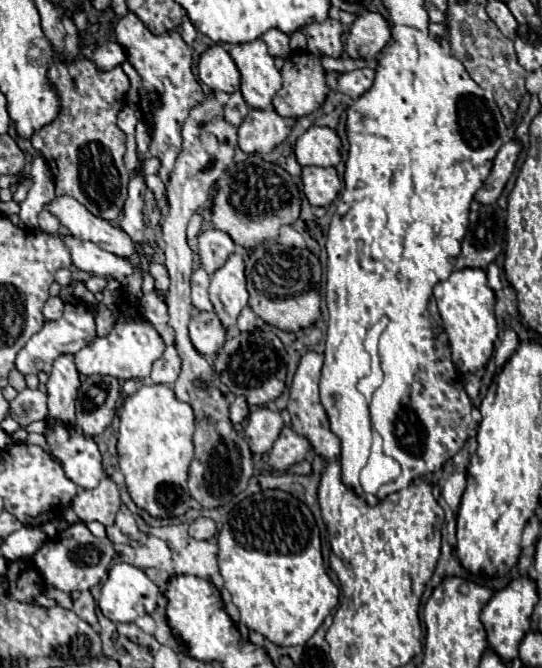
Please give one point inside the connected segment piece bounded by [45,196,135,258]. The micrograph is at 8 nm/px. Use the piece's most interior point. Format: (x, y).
(75, 217)

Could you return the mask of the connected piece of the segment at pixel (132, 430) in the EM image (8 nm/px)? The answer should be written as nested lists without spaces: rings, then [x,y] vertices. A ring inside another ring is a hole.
[[[141,386],[133,396],[127,396],[123,410],[119,412],[121,424],[117,434],[117,454],[119,470],[125,476],[125,486],[133,502],[149,512],[153,518],[175,518],[189,510],[189,488],[187,488],[187,468],[193,460],[193,410],[187,402],[179,402],[169,386]]]

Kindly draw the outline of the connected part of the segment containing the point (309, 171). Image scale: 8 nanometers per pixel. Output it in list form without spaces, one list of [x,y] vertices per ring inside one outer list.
[[[305,166],[303,190],[311,206],[329,206],[341,190],[341,180],[337,176],[337,170],[321,166]]]

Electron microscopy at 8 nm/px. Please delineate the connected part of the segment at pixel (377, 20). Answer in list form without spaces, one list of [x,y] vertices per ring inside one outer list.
[[[367,12],[363,16],[357,16],[357,20],[353,22],[345,40],[345,52],[351,58],[371,60],[377,58],[377,54],[387,46],[389,40],[389,22],[379,12]]]

